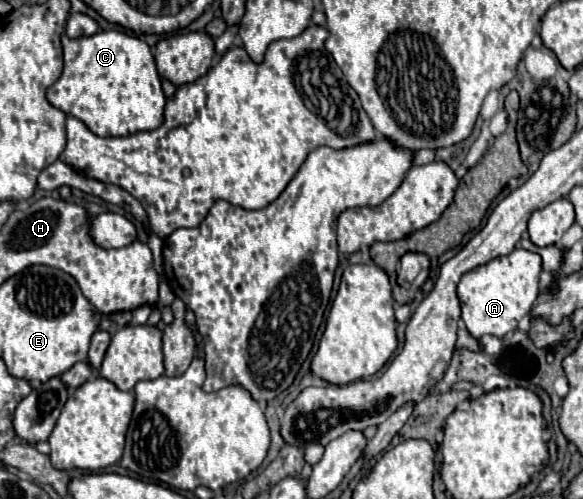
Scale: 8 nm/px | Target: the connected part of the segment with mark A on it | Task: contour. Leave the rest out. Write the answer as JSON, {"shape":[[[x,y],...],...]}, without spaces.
{"shape":[[[515,248],[511,254],[499,256],[467,272],[457,286],[457,296],[461,302],[461,320],[469,334],[479,340],[485,334],[503,338],[505,334],[515,332],[519,320],[531,312],[539,296],[539,274],[541,256],[523,248]]]}

